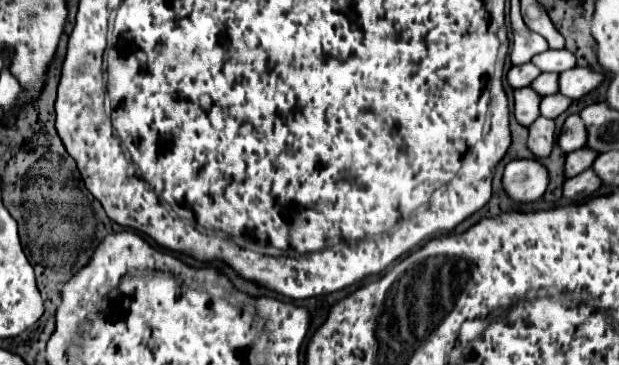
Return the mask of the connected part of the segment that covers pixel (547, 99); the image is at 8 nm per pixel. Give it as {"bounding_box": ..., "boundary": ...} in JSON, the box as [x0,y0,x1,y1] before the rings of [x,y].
{"bounding_box":[540,94,572,118],"boundary":[[[550,94],[542,98],[540,104],[540,112],[544,118],[558,118],[562,112],[566,112],[566,108],[572,104],[570,98],[564,98],[562,94]]]}

